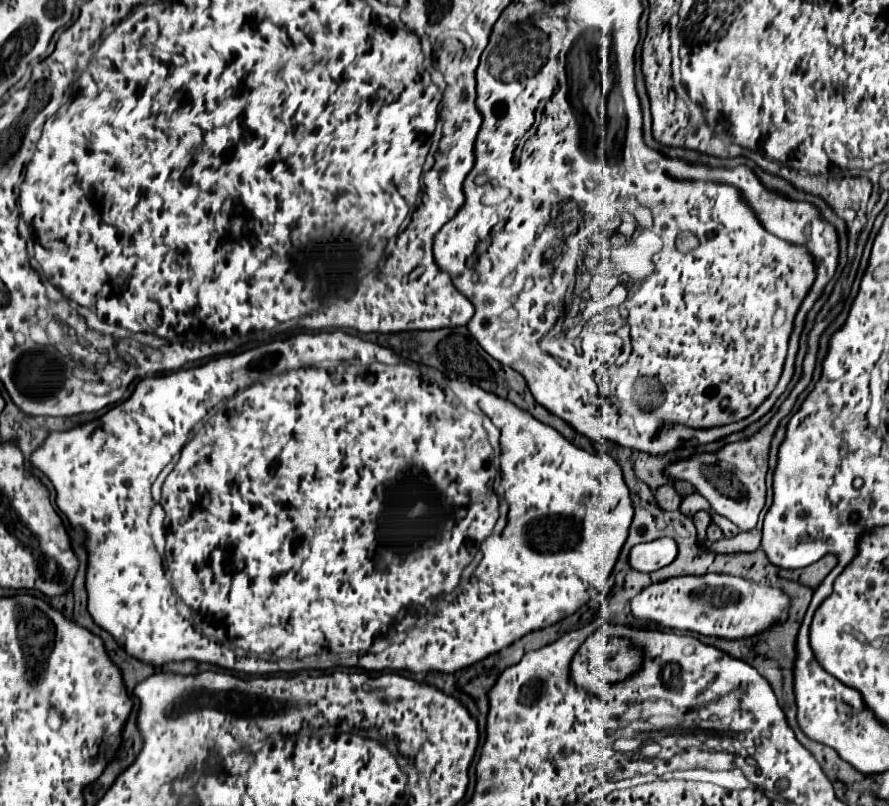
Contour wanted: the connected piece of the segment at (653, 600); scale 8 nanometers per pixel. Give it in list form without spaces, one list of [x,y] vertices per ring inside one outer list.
[[[681,575],[659,583],[651,583],[641,589],[631,601],[629,609],[635,619],[655,621],[663,627],[693,631],[701,635],[739,639],[761,633],[771,623],[775,623],[787,609],[789,597],[767,585],[753,585],[741,577],[733,575]]]

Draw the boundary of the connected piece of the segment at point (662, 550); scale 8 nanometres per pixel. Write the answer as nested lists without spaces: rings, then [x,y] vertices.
[[[669,537],[635,545],[629,553],[629,565],[635,571],[651,573],[669,565],[677,557],[677,543]]]

